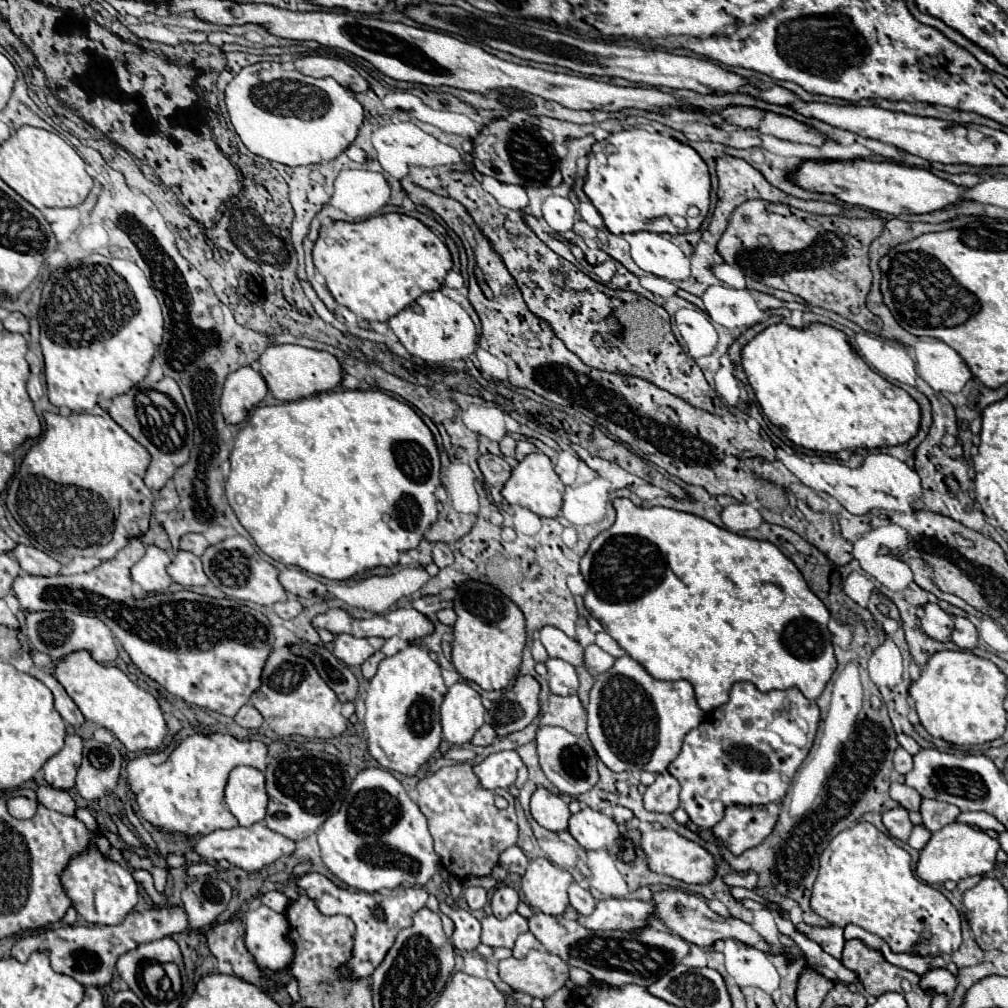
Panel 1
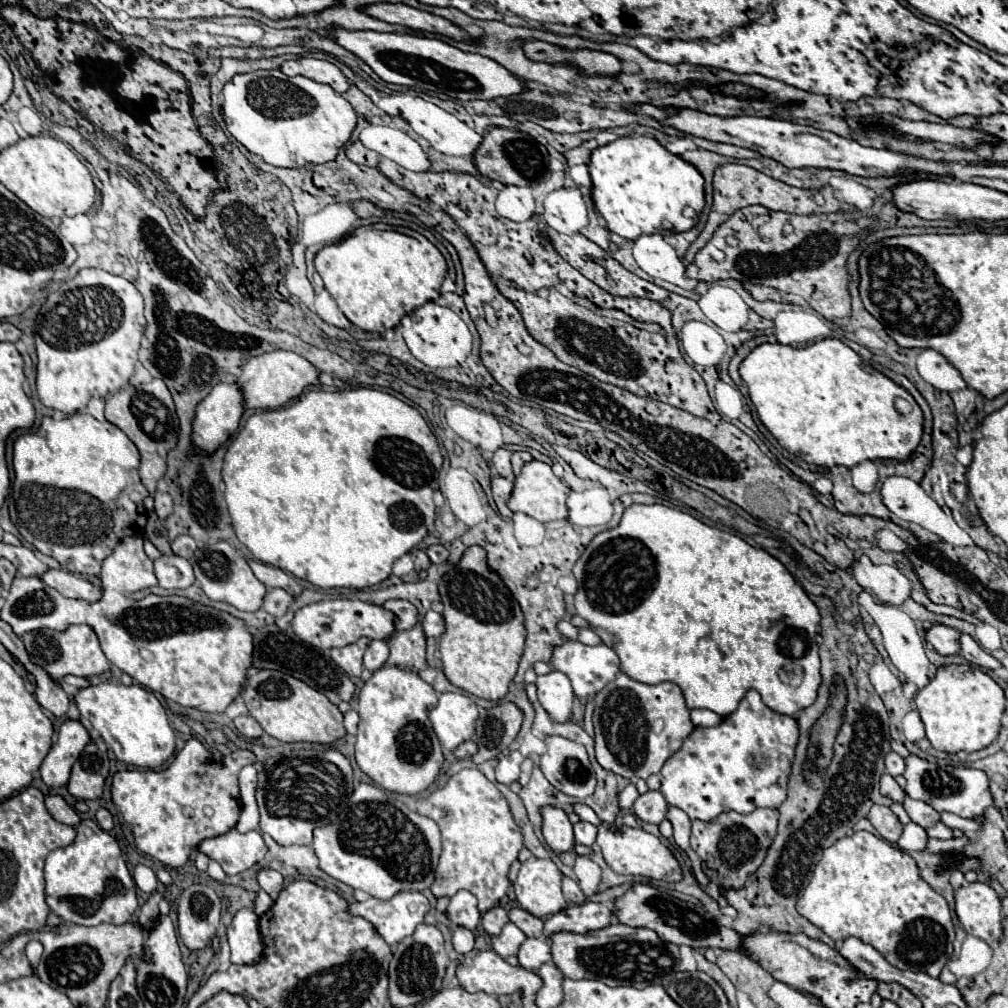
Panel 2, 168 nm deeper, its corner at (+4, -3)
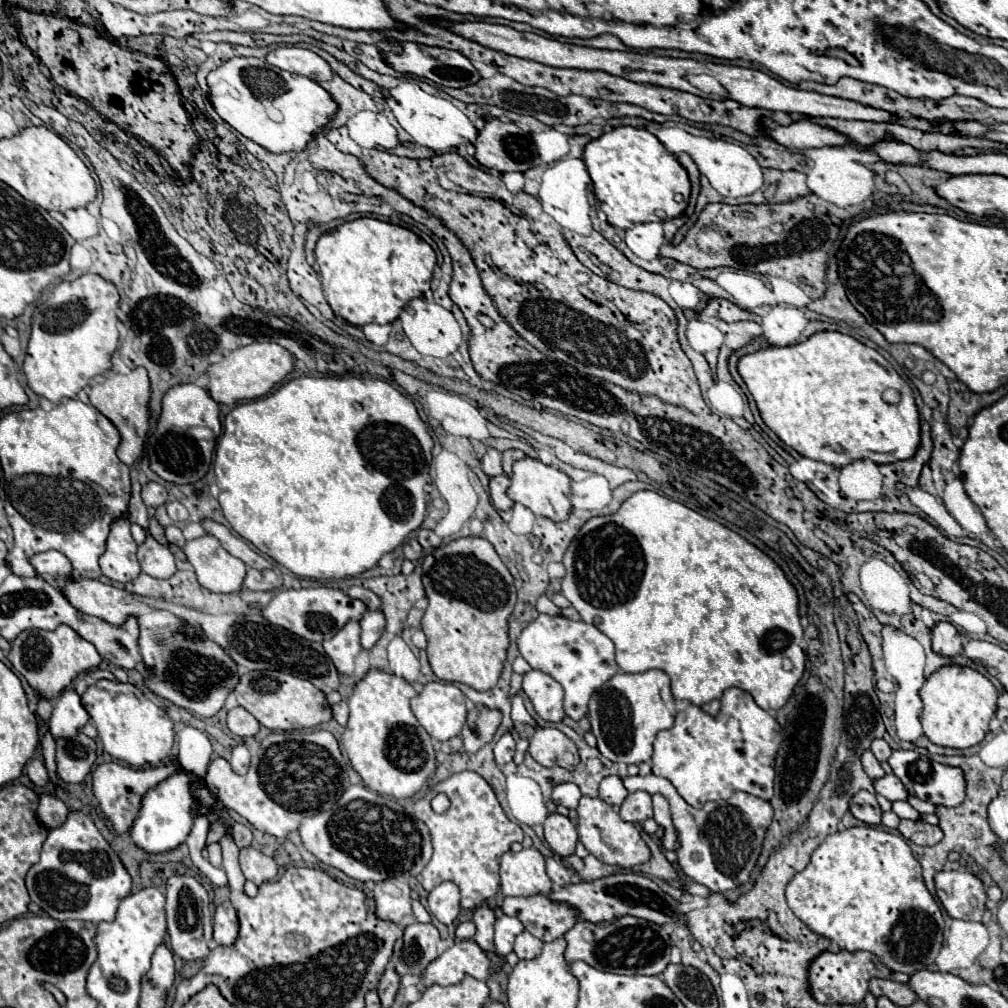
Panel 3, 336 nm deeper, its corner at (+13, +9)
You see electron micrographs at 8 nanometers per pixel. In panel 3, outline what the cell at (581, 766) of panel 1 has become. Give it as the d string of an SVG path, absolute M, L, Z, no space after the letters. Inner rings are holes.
M538 727L530 739L528 753L544 767L566 767L574 769L578 765L576 745L554 727Z

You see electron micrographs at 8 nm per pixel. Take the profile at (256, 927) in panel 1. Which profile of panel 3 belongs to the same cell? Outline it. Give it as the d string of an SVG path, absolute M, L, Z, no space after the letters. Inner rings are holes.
M222 901L214 911L214 941L218 945L232 945L236 937L236 909L232 909L230 901Z

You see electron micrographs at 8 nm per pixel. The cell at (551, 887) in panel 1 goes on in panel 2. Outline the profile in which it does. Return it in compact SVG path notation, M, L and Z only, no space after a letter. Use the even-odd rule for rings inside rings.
M527 859L513 883L521 909L545 919L567 907L561 891L563 873L551 859Z

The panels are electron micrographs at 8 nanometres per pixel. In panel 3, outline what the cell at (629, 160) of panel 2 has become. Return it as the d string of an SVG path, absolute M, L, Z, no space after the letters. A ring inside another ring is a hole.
M616 127L600 139L592 139L584 151L584 163L592 177L596 199L614 227L630 229L638 223L672 219L686 209L691 192L688 173L648 129Z

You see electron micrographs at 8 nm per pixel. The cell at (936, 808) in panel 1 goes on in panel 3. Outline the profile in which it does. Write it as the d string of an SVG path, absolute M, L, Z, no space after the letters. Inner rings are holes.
M884 775L880 779L874 779L874 789L888 801L906 801L908 797L908 791L904 789L902 781L896 775Z

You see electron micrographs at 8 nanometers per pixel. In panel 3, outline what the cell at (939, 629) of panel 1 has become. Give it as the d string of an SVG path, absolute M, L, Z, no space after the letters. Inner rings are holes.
M936 623L932 629L932 649L942 657L956 657L962 653L964 635L952 623Z

